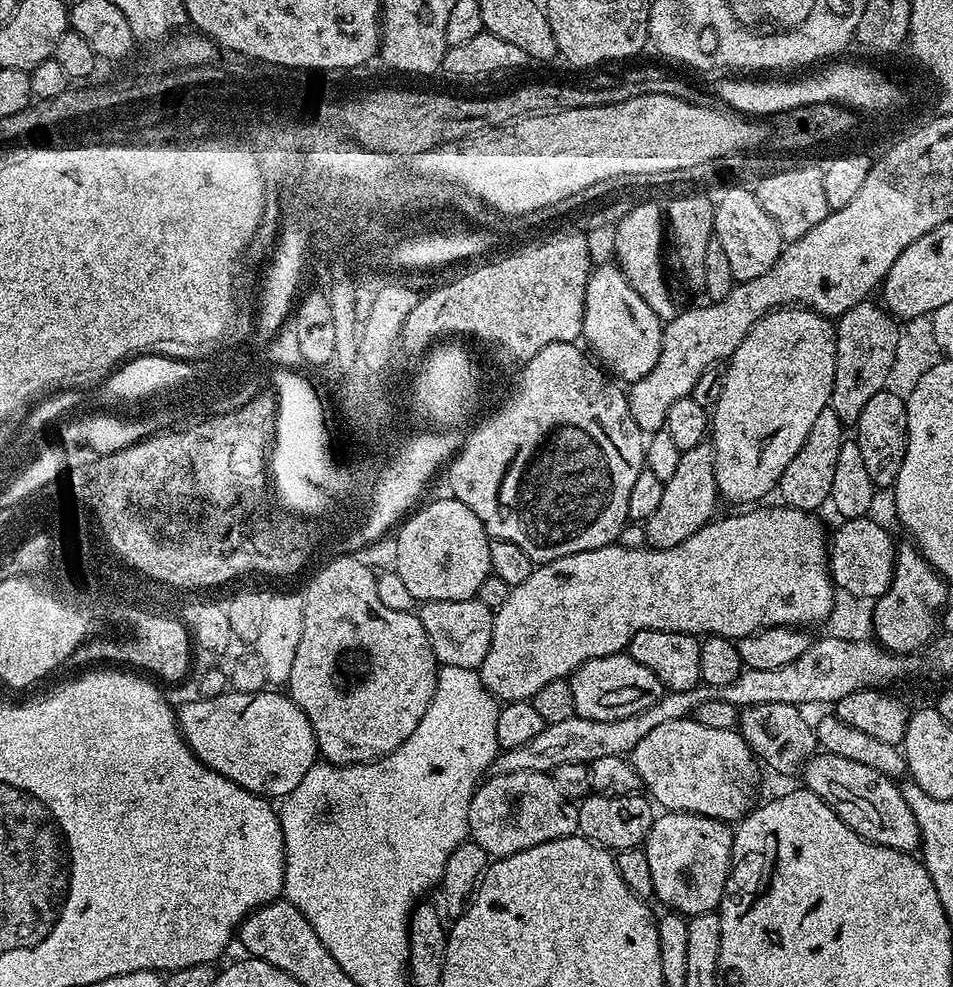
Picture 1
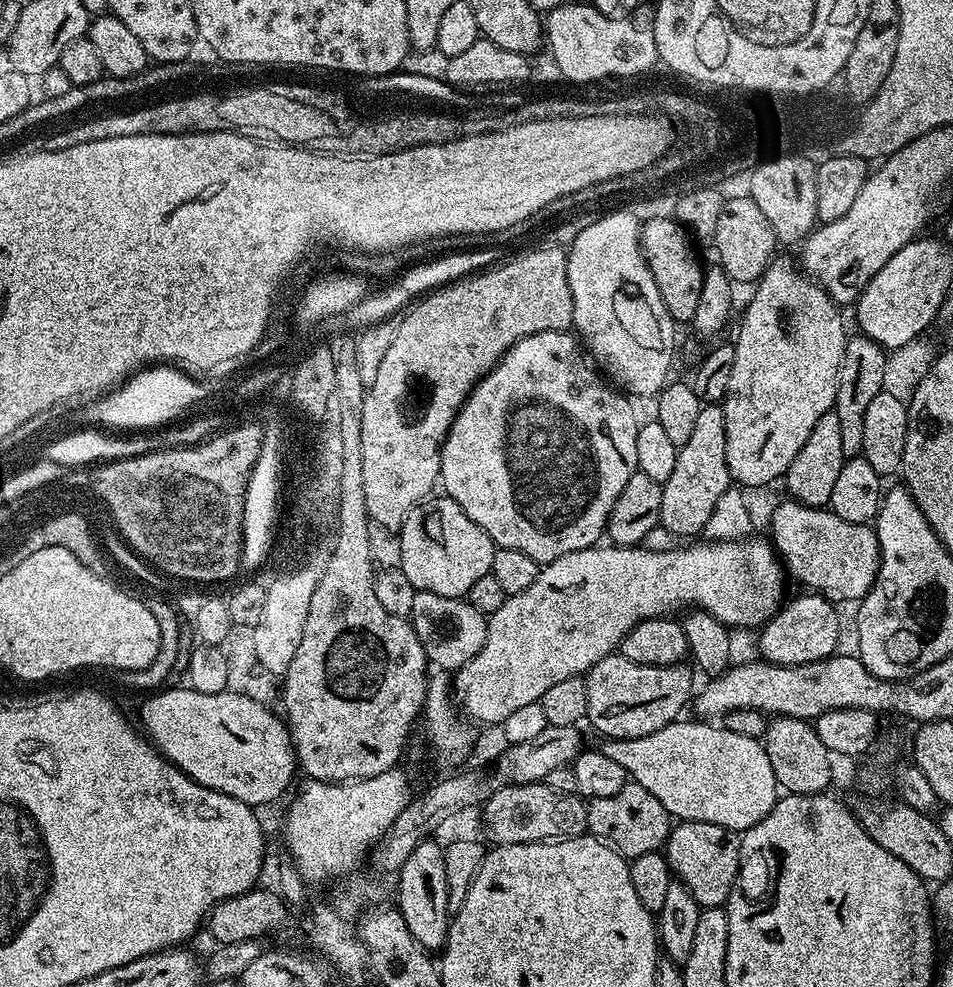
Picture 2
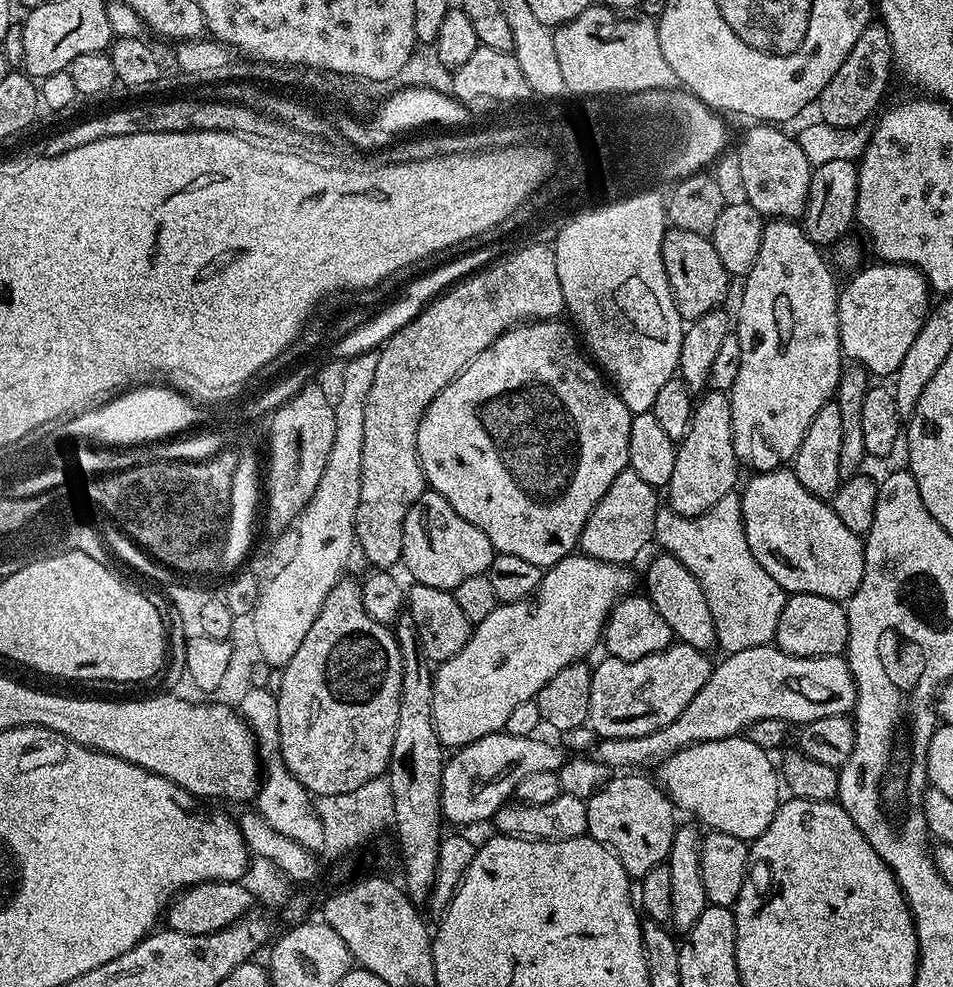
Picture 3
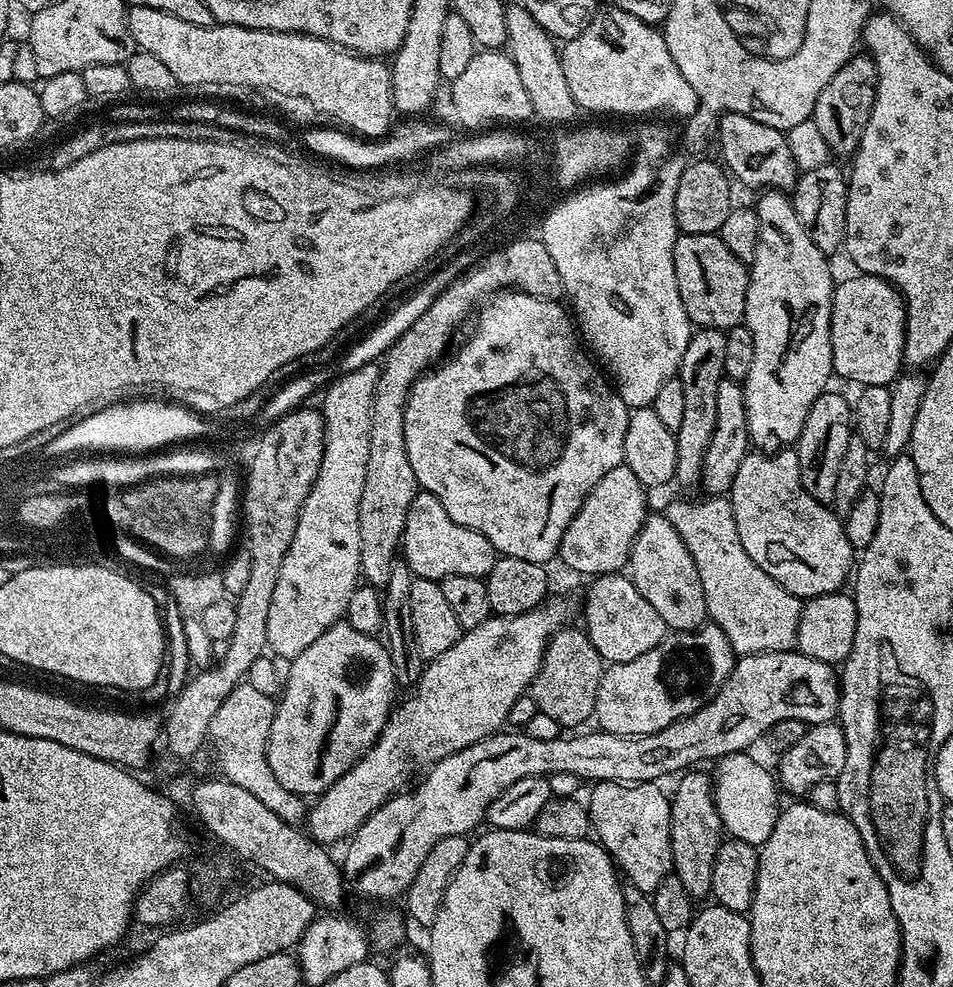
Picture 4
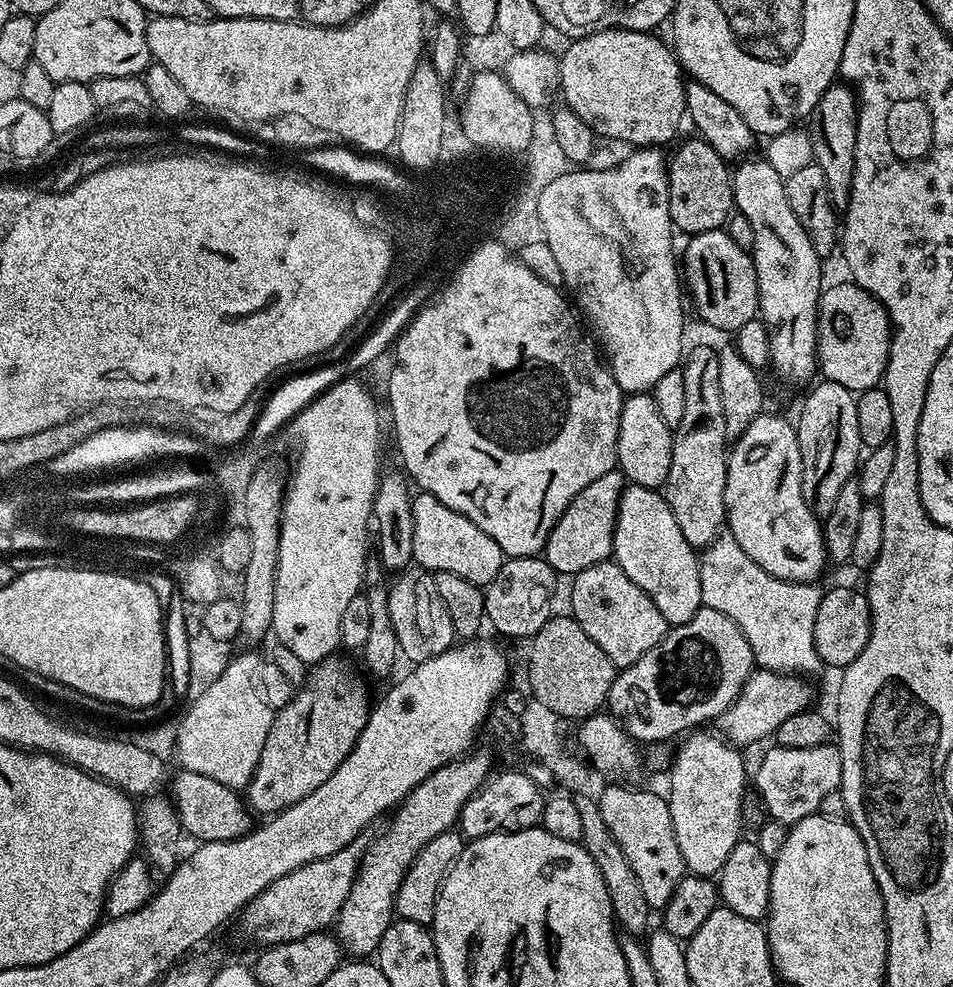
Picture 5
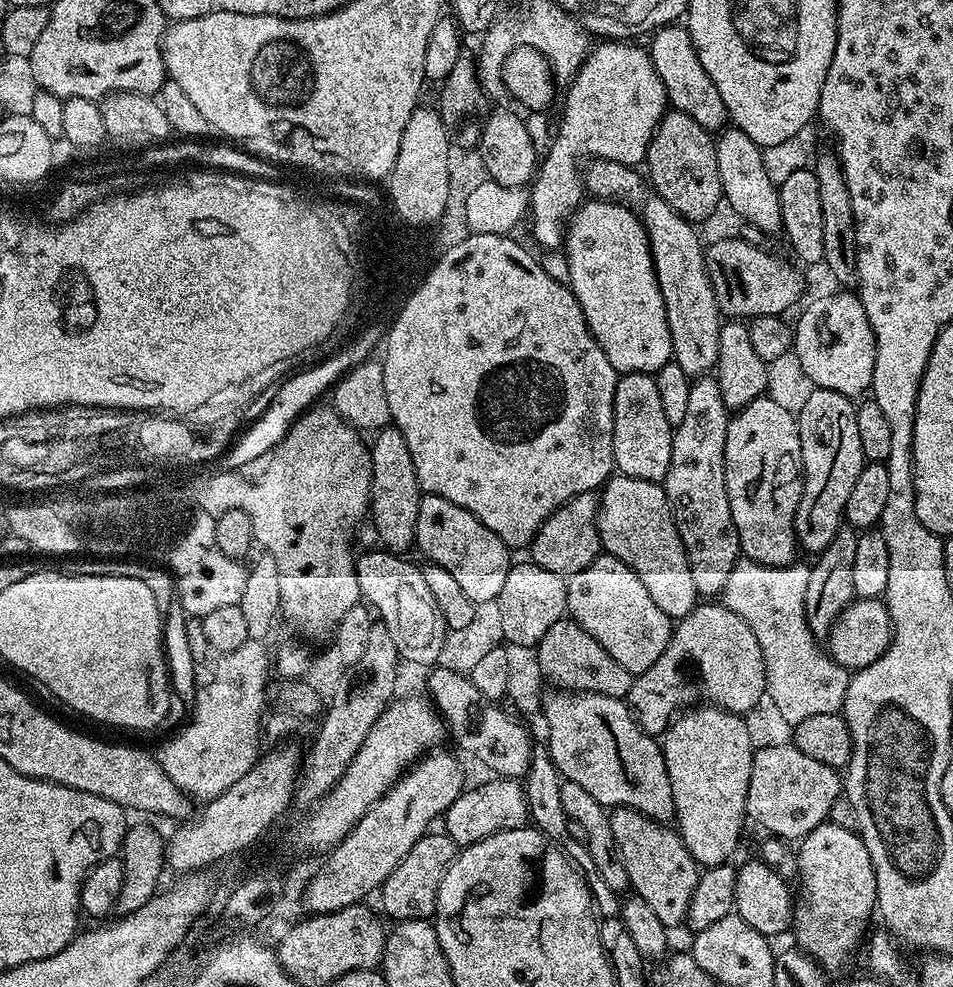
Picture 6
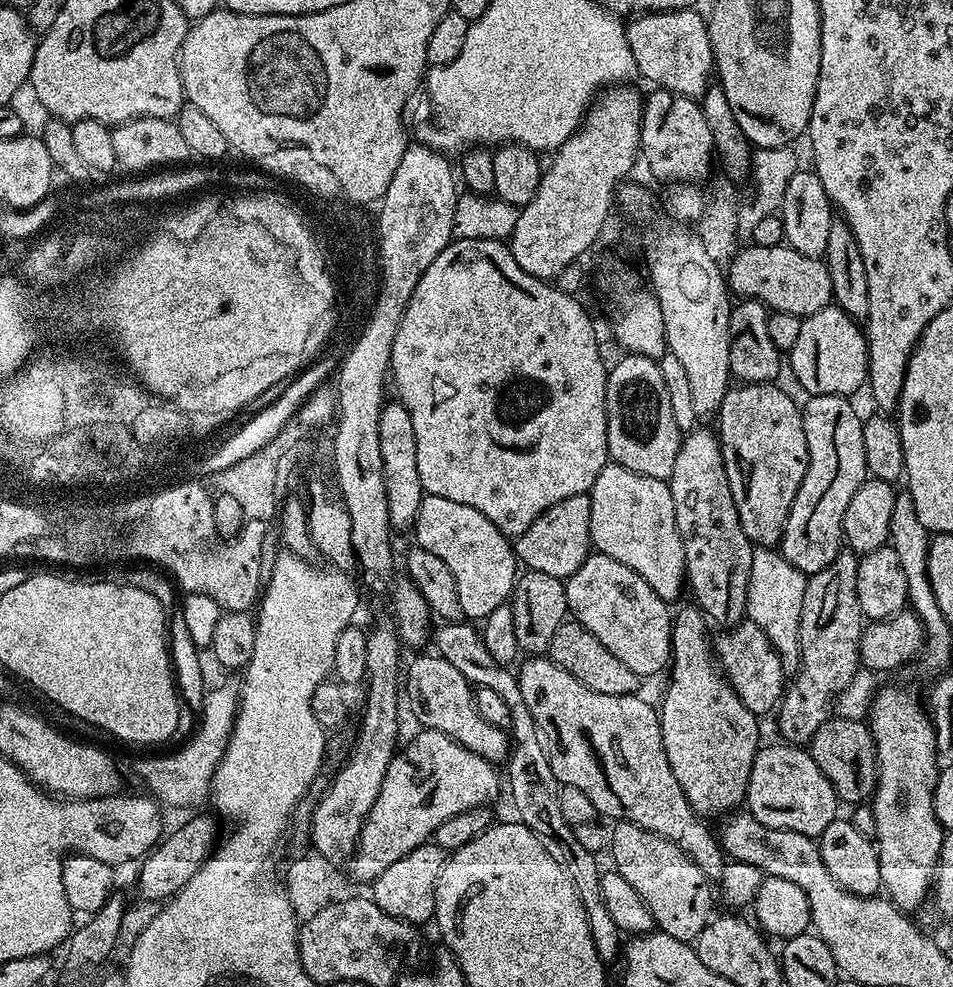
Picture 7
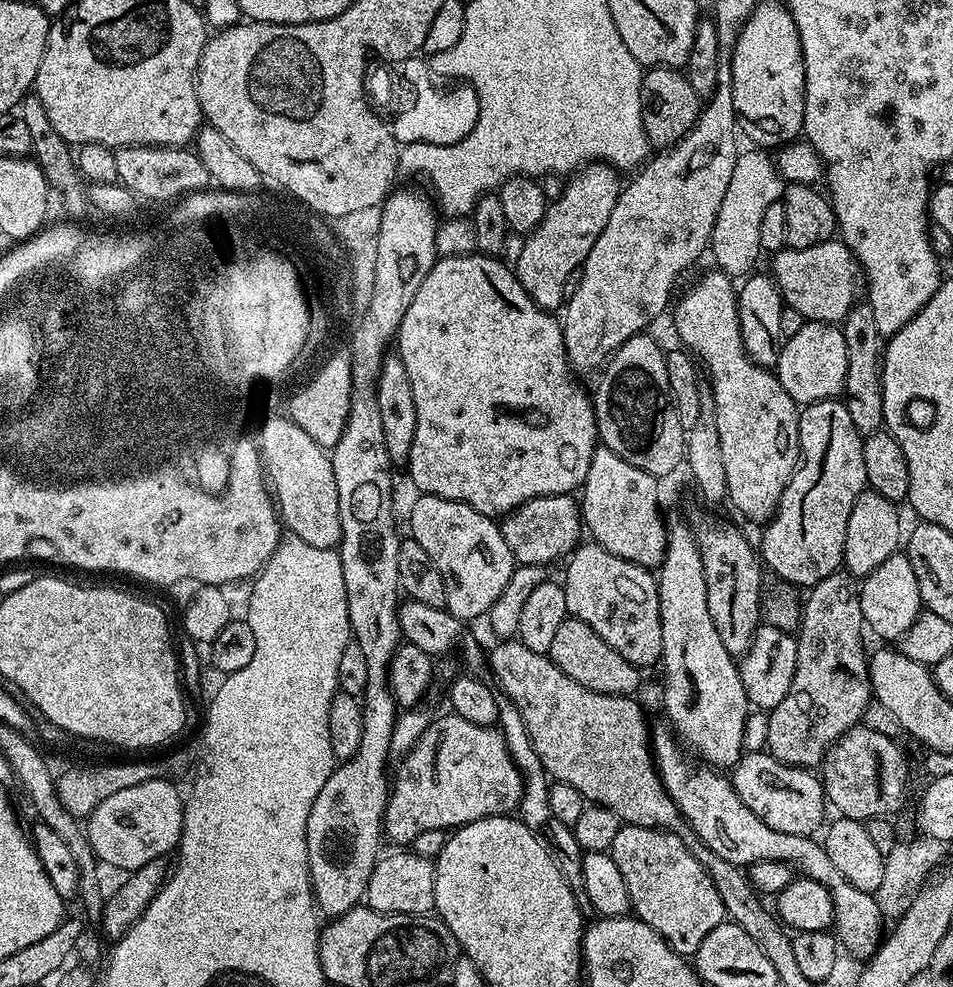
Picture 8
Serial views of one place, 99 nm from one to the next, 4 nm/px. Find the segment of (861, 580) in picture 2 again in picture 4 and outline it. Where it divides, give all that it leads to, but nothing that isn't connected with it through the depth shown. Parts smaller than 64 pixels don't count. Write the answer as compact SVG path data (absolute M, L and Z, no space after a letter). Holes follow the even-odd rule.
M781 450L771 454L749 451L738 466L738 474L734 474L730 499L738 538L742 538L746 554L750 554L750 558L754 558L754 562L774 578L774 582L786 586L790 594L811 598L839 592L847 580L849 583L854 568L854 549L846 538L843 519L827 503L816 500L804 489L800 481L800 460L795 451Z

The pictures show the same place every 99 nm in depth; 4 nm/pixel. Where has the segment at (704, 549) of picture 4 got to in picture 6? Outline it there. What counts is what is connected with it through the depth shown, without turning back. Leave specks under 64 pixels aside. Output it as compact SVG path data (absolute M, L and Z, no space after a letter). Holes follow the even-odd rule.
M741 558L737 560L734 570L730 570L730 578L726 578L722 593L724 607L734 610L734 614L738 614L738 618L742 618L742 622L754 630L754 638L758 638L762 662L766 666L767 686L792 725L811 715L839 713L843 709L850 679L849 669L834 663L827 651L822 650L821 641L806 622L806 586L810 582L812 570L807 563L800 563L793 562L787 568L767 568L764 564Z

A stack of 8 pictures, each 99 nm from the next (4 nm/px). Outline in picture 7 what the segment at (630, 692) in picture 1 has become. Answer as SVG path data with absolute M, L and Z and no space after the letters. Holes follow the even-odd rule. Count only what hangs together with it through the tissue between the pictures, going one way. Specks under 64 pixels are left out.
M741 622L735 628L729 628L719 633L721 636L714 640L714 656L718 661L727 681L738 694L740 701L746 706L746 710L753 712L757 718L764 718L779 705L786 691L786 669L782 666L780 655L774 650L770 638L762 634L762 630L754 623Z

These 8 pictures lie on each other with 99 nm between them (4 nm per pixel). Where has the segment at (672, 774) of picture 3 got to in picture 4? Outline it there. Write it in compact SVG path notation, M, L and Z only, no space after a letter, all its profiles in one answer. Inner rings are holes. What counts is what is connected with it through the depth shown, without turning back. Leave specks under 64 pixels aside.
M736 753L721 757L715 765L716 774L713 773L713 796L719 818L723 822L725 831L735 840L746 842L748 845L758 848L764 844L766 838L773 833L777 818L780 813L778 802L778 782L775 775L772 775L749 753Z

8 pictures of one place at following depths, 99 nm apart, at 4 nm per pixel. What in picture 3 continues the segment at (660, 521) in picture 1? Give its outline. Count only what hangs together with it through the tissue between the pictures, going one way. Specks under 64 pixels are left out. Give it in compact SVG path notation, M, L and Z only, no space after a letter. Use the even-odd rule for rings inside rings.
M705 391L695 401L692 421L684 439L679 441L674 458L674 474L666 489L667 507L683 516L697 516L709 512L728 492L737 487L736 475L742 465L736 459L734 430L732 429L732 402L727 392Z

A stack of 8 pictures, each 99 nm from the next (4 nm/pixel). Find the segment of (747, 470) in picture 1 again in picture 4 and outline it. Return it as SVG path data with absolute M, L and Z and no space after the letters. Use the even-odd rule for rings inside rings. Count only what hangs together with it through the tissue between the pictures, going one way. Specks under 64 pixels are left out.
M764 190L759 196L760 201L754 204L758 214L758 250L750 261L742 321L754 338L754 362L742 383L751 447L771 454L795 445L802 434L802 426L806 426L810 406L814 406L817 398L829 387L828 379L833 379L830 310L834 279L828 265L829 257L818 250L818 246L810 242L810 234L802 230L802 222L798 222L789 193Z

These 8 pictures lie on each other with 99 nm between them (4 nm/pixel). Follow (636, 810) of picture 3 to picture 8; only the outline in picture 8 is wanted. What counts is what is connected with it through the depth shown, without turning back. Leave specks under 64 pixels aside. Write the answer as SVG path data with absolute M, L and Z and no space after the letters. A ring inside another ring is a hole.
M624 824L614 838L610 854L614 862L618 862L618 871L626 881L626 890L630 894L632 912L637 920L646 922L670 947L685 958L695 957L698 946L714 930L714 926L725 923L726 913L722 906L722 898L718 898L718 890L708 877L708 872L694 858L694 854L684 844L683 835L665 832L662 828L643 828L633 824Z

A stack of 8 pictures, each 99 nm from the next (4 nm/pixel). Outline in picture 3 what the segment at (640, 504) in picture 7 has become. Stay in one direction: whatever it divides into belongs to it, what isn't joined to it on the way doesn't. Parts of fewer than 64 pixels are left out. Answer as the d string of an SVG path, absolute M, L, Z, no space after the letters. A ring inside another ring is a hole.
M667 554L659 555L653 558L652 565L644 576L645 582L648 583L648 599L652 601L658 614L666 618L666 626L670 626L673 637L679 643L689 644L701 650L711 649L716 644L716 631L702 586L694 578L694 574L690 574L690 570L686 570L686 566L678 562L678 558Z

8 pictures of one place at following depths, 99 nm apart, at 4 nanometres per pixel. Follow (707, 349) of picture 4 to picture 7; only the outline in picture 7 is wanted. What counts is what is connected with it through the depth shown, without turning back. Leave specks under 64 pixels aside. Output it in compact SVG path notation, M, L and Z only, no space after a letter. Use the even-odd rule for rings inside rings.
M697 426L681 439L678 458L674 458L674 470L668 475L667 482L674 498L674 518L678 534L682 538L686 584L690 592L692 588L692 596L696 599L693 600L695 607L699 608L711 623L713 620L714 623L721 624L721 629L735 628L746 616L754 545L746 538L746 530L742 530L742 522L734 506L734 494L730 494L726 478L720 437L713 429L711 432L708 426Z

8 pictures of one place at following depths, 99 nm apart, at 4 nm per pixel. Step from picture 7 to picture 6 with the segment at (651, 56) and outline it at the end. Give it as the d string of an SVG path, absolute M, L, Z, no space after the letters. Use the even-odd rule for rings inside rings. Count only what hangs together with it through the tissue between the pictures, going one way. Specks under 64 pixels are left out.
M665 26L651 33L650 51L654 70L658 70L658 78L666 90L669 105L675 111L690 114L690 118L694 118L694 122L698 122L698 126L702 126L707 132L719 133L729 123L722 94L718 94L714 82L710 82L710 74L702 70L702 62L698 62L698 54L694 50L687 27L676 27Z

